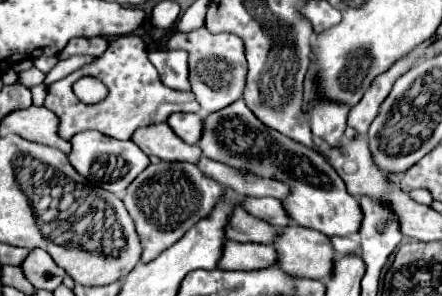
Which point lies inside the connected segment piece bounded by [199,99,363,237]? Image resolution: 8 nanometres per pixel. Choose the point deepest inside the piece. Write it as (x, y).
(234, 136)

